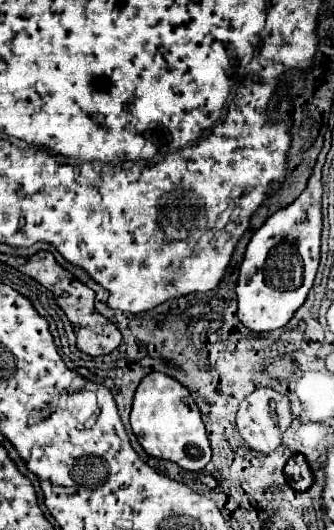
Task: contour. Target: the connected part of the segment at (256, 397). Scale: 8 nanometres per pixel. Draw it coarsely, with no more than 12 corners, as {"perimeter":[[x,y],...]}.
{"perimeter":[[273,389],[247,395],[237,429],[259,453],[273,453],[291,423],[288,397]]}

